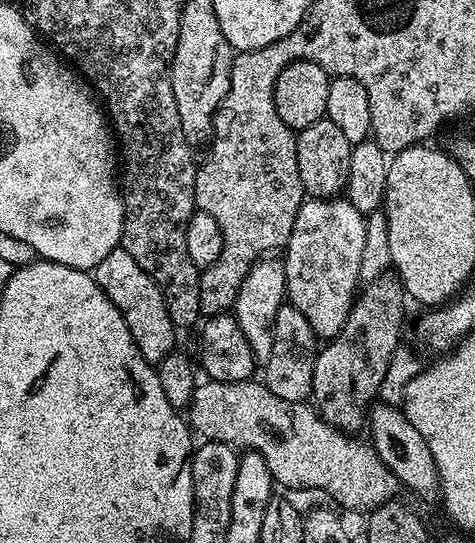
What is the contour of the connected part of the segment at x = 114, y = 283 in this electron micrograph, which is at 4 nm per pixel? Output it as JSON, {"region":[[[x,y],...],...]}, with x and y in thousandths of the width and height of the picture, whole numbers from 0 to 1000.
{"region":[[[259,459],[236,460],[208,479],[208,486],[192,499],[196,514],[204,519],[204,529],[232,549],[251,567],[301,663],[318,669],[335,669],[343,656],[352,656],[375,635],[373,621],[377,610],[364,599],[360,582],[352,582],[352,560],[343,552],[343,538],[335,538],[331,517],[324,516],[284,479],[276,473],[276,464]]]}

